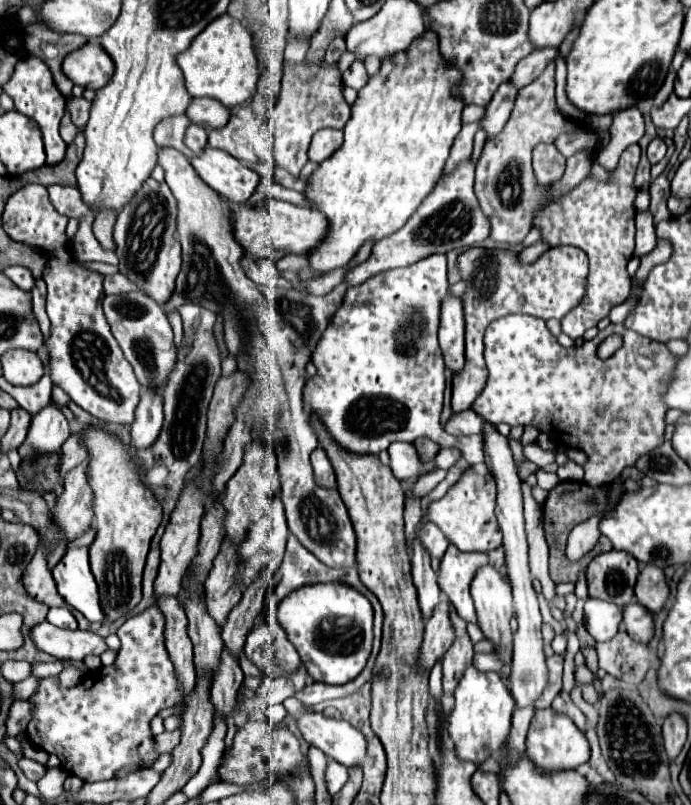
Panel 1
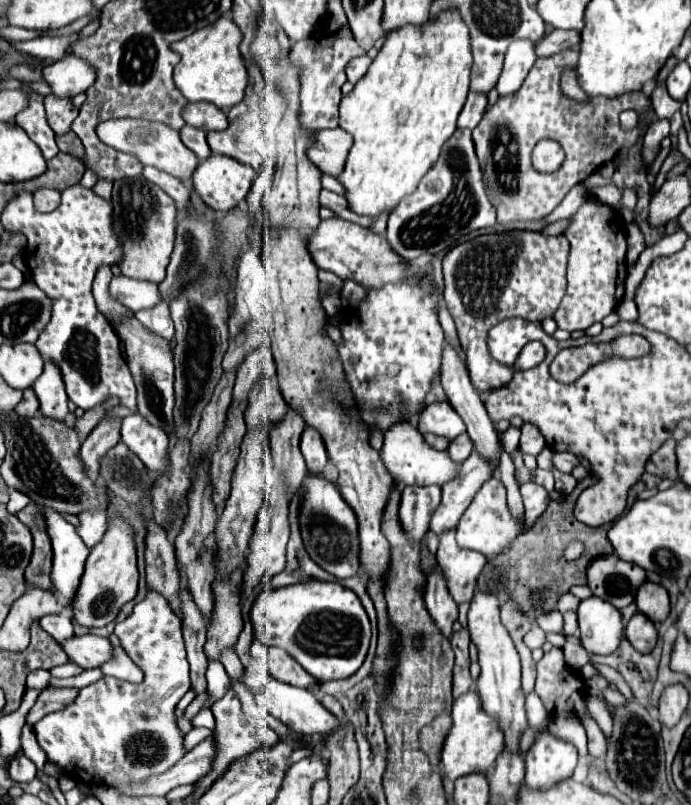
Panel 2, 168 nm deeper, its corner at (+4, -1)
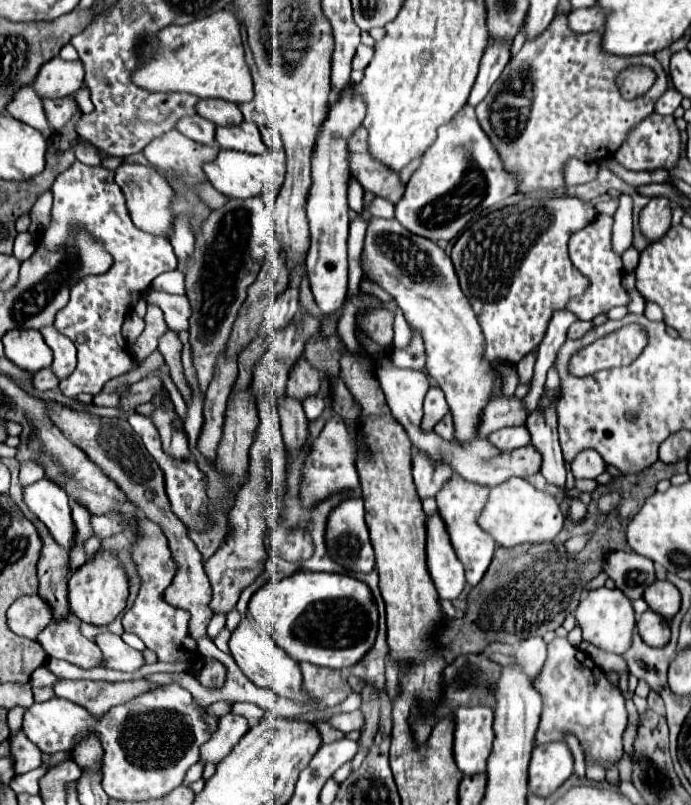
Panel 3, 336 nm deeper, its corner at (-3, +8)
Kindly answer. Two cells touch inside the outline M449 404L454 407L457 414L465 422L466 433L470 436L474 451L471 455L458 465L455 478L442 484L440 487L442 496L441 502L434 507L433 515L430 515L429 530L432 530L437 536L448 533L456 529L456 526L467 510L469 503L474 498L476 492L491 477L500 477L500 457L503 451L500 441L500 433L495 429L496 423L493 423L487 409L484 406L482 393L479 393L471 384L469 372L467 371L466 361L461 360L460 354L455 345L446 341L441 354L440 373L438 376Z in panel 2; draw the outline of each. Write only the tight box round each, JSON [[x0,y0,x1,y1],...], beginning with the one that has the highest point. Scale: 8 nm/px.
[[438,341,503,477],[429,453,494,536]]

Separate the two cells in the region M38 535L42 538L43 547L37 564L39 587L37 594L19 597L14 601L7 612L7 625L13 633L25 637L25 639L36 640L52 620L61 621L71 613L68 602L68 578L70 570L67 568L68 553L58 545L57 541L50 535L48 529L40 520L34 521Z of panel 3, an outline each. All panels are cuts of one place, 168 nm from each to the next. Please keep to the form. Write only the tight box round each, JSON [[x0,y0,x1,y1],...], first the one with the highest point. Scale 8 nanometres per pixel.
[[34,520,71,621],[7,594,53,640]]

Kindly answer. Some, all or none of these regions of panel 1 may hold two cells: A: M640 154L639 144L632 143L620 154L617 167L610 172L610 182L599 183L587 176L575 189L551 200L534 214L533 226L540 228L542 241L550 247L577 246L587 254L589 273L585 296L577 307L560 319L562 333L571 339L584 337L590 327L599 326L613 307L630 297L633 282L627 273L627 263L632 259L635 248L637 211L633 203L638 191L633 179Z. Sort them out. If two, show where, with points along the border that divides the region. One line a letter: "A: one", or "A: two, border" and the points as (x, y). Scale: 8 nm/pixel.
A: one

